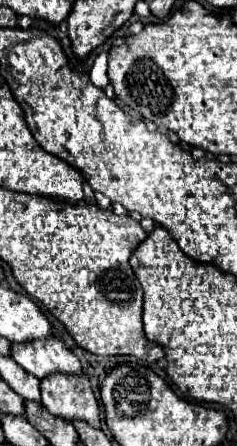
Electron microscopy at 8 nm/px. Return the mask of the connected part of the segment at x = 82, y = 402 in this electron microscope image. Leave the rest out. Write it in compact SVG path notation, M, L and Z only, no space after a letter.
M51 373L41 379L41 403L67 421L83 419L99 429L99 405L85 373Z

